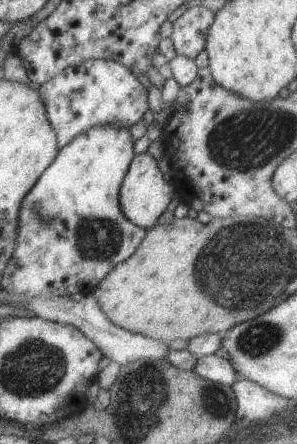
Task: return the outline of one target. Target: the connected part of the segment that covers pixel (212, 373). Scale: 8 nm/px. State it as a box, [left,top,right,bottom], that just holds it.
[191,354,241,387]

